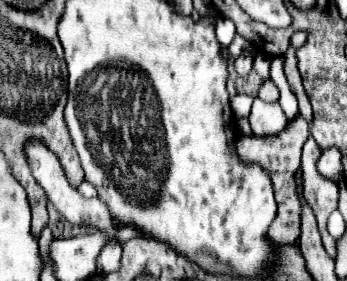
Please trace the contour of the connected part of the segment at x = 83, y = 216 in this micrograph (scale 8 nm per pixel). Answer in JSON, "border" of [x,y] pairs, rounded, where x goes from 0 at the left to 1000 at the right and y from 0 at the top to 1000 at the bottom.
{"border":[[[81,498],[75,520],[69,520],[69,548],[75,548],[75,577],[81,577],[86,605],[92,605],[92,626],[98,626],[104,648],[127,669],[127,683],[133,683],[138,712],[150,719],[150,733],[156,733],[196,790],[219,790],[219,797],[236,797],[236,804],[271,804],[271,811],[282,811],[288,826],[300,826],[300,833],[334,847],[340,861],[369,861],[369,854],[380,854],[380,847],[392,847],[392,840],[421,840],[421,847],[427,847],[427,833],[403,826],[403,819],[398,819],[392,804],[380,804],[380,797],[340,804],[340,797],[329,790],[329,776],[323,776],[311,733],[305,733],[288,705],[254,712],[254,705],[242,705],[219,669],[207,669],[207,662],[196,655],[190,626],[184,626],[184,605],[179,605],[179,591],[173,591],[173,569],[161,562],[161,548],[144,541],[115,498]]]}

